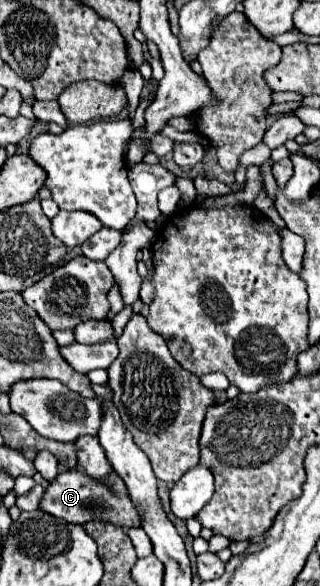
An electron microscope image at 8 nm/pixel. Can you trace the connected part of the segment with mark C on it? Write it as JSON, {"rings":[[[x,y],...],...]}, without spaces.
{"rings":[[[74,468],[66,470],[46,486],[44,496],[40,500],[40,510],[72,524],[86,524],[90,520],[100,520],[122,526],[126,530],[140,528],[140,516],[136,512],[136,506],[128,498],[124,482],[116,476],[116,472],[112,472],[112,480],[116,480],[116,484],[112,484],[112,488],[104,488],[104,484],[96,484],[96,480],[88,480],[88,476],[84,476],[80,470]]]}

